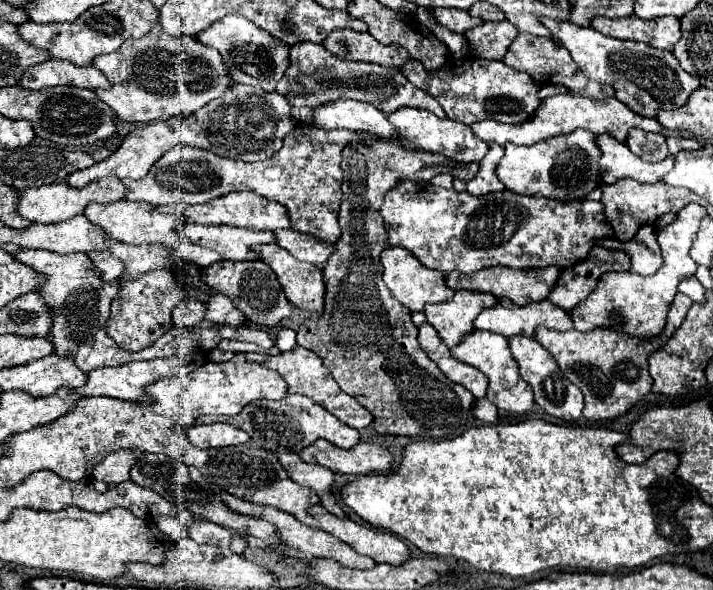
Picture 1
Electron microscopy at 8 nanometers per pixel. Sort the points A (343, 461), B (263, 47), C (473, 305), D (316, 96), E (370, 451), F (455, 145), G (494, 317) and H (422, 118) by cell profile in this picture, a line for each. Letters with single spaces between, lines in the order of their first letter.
A E
B
C
D
F H
G

